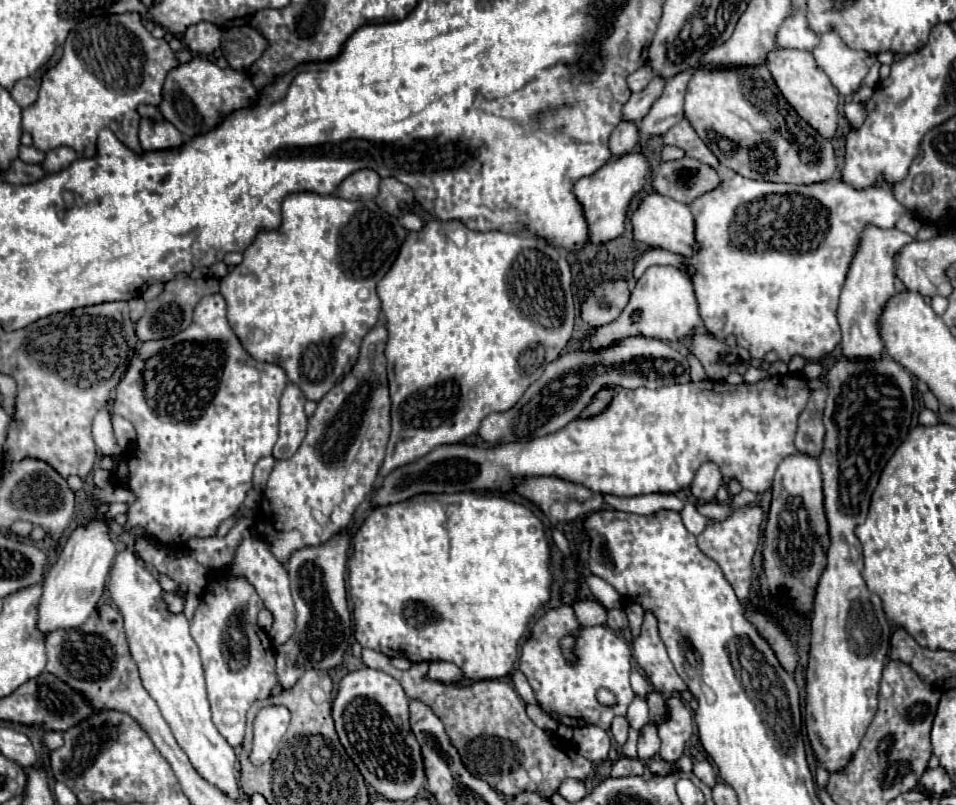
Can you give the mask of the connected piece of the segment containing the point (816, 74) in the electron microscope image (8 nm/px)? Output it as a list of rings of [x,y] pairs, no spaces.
[[[777,49],[769,55],[767,67],[783,93],[783,97],[789,101],[789,105],[803,117],[815,131],[819,131],[825,139],[833,139],[837,131],[837,103],[839,95],[837,89],[831,85],[827,73],[817,67],[813,55],[809,51],[799,51],[799,49]]]

